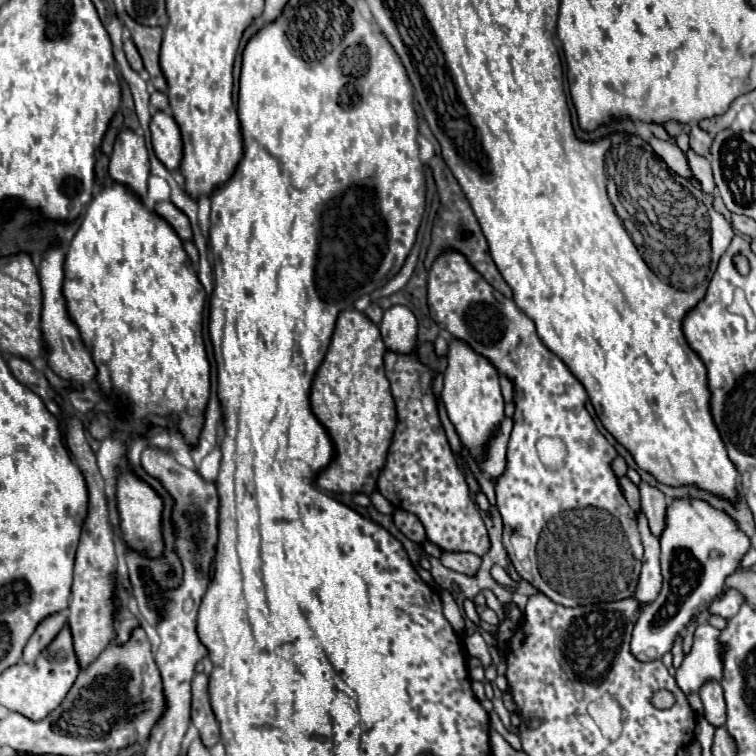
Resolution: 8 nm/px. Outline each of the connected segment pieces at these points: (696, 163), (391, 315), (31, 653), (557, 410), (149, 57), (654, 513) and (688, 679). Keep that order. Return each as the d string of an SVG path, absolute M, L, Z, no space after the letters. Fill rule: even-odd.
M692 150L688 152L686 158L688 158L688 164L690 164L690 168L692 168L696 180L700 182L702 190L708 192L708 194L712 194L712 192L714 192L714 180L712 180L712 168L710 168L708 160L706 160L704 156L694 154Z
M392 306L380 324L382 340L390 352L412 354L418 344L418 322L406 306Z
M52 614L46 620L42 620L36 628L36 632L32 634L32 638L28 640L26 648L24 648L24 662L32 664L36 662L38 654L52 642L52 638L56 638L56 634L66 626L66 616L60 614Z
M444 250L428 272L428 308L432 320L446 328L454 338L468 342L478 354L486 356L514 384L514 430L508 442L508 468L496 480L496 504L504 520L504 548L518 574L534 584L544 596L562 606L584 606L598 600L622 600L634 594L640 564L642 542L636 526L636 514L630 510L620 484L612 472L612 460L618 456L614 446L598 432L594 420L584 408L586 390L552 354L536 334L534 322L514 304L514 300L496 292L456 250ZM542 436L560 438L566 446L564 466L558 470L542 464L536 442Z
M120 12L118 18L130 30L132 40L134 40L134 44L140 50L140 56L144 60L144 68L150 74L150 82L154 84L156 90L166 92L166 80L164 80L164 74L160 70L160 64L158 64L160 42L162 42L162 28L160 26L154 26L154 28L152 26L142 26L142 24L134 22L132 18L128 18L126 12Z
M640 484L640 502L642 502L642 512L648 518L650 530L656 538L660 538L660 534L664 532L664 514L668 508L668 500L664 498L664 494L648 484Z
M708 622L700 624L694 632L692 650L684 656L680 668L674 674L676 684L688 696L700 692L704 682L720 682L724 670L724 644L720 642L720 630Z

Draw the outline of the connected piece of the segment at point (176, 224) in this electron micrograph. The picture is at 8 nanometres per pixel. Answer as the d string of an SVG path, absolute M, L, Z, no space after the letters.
M158 202L154 206L154 212L166 220L174 230L176 234L182 238L182 240L192 240L192 230L190 230L190 222L188 218L172 204L172 202Z

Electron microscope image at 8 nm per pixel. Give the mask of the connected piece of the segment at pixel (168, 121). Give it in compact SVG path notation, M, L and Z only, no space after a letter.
M158 110L150 122L150 134L152 134L152 150L158 156L158 160L168 170L176 170L182 160L182 140L176 120L168 112Z

